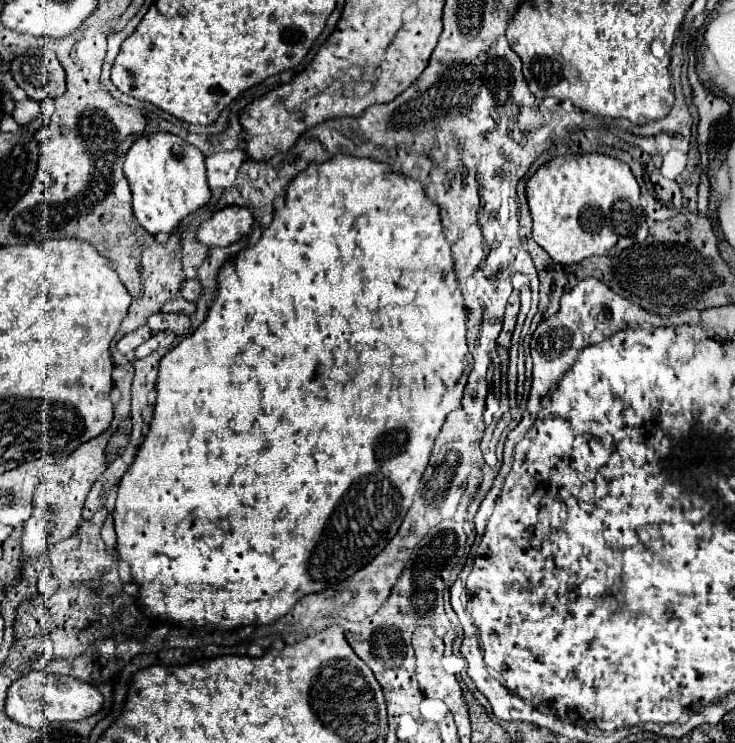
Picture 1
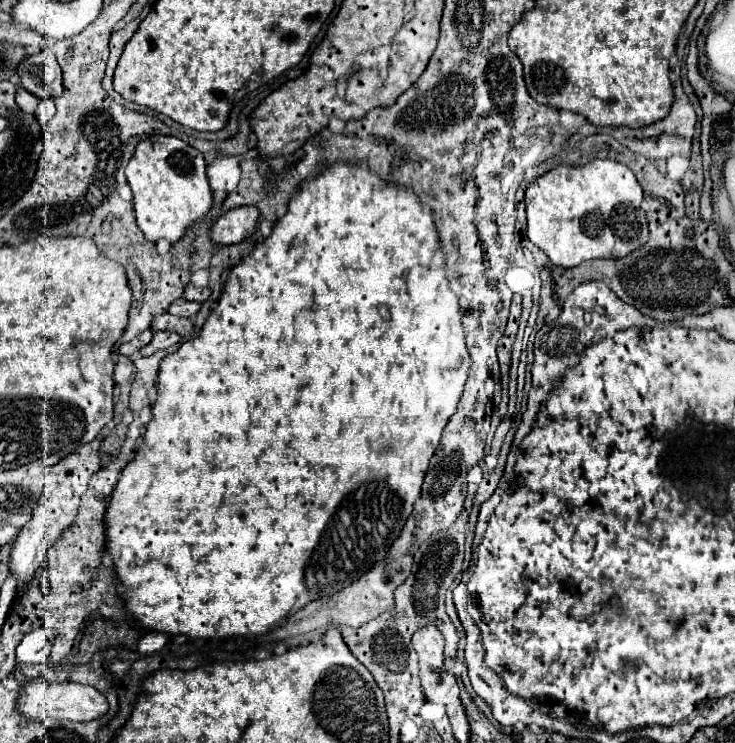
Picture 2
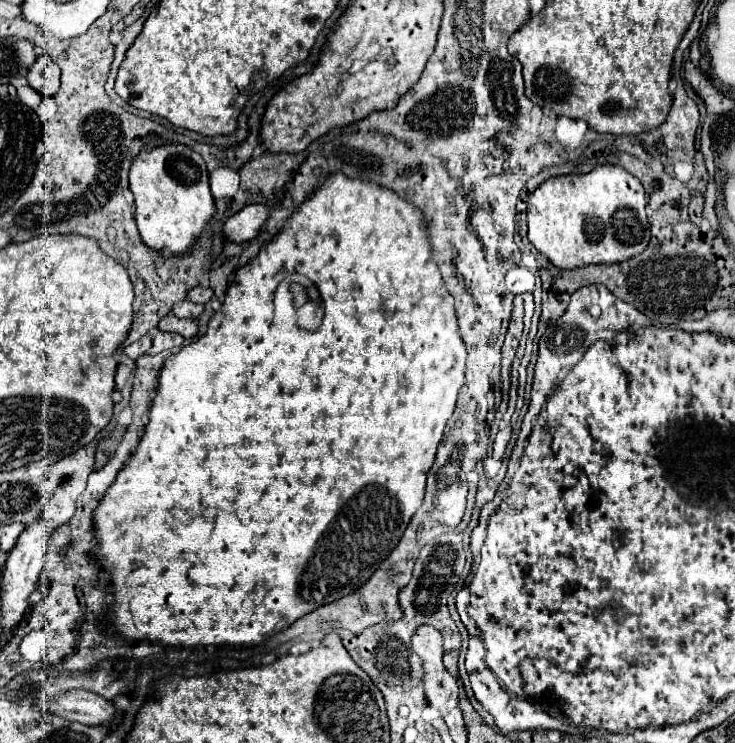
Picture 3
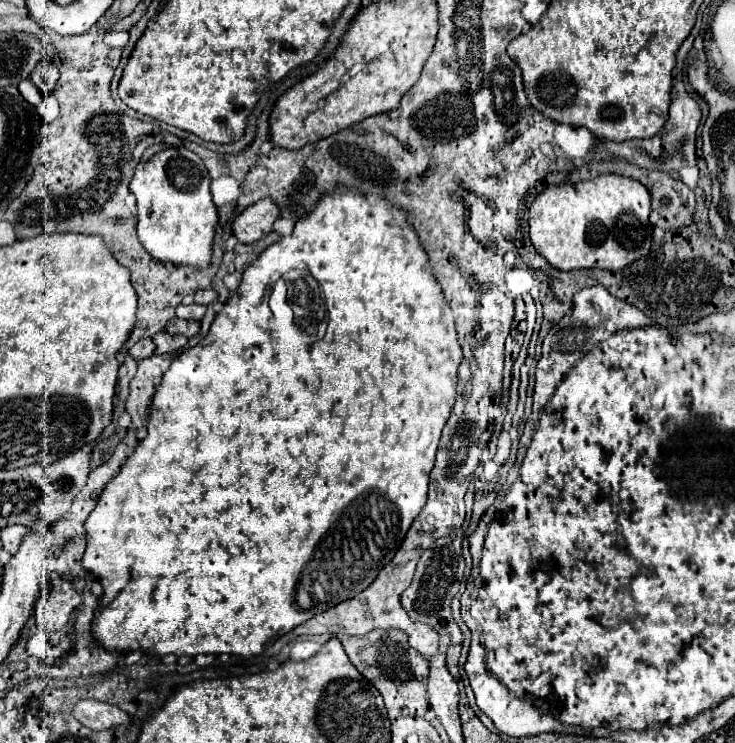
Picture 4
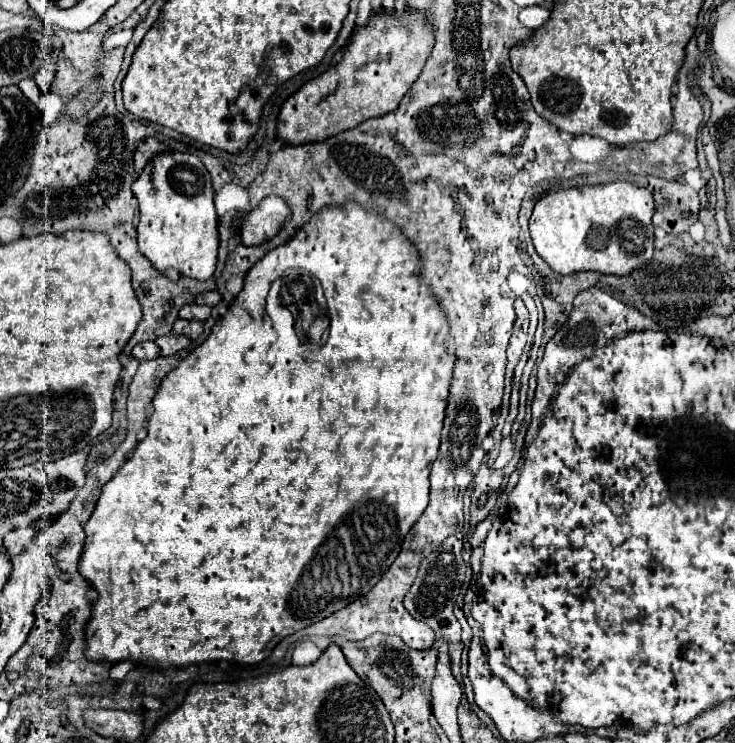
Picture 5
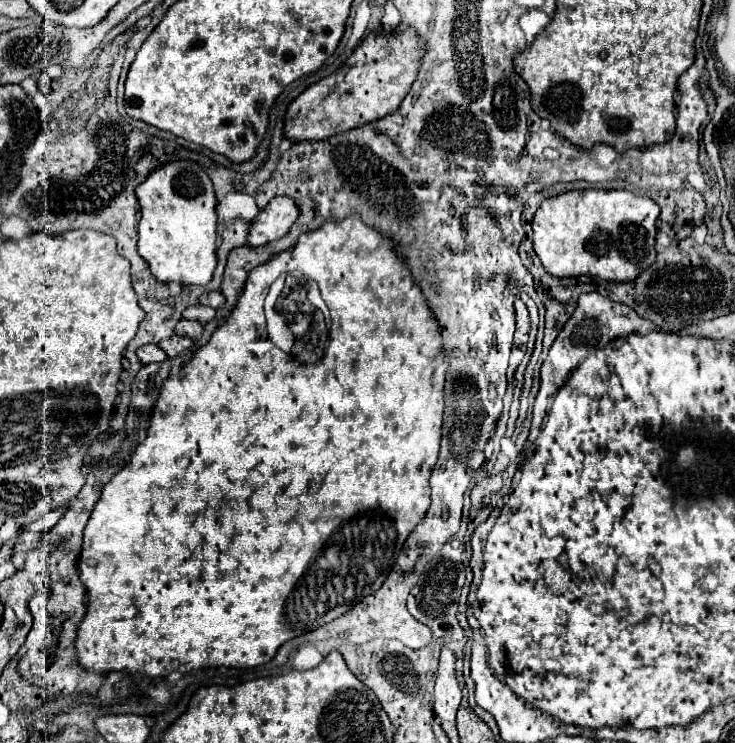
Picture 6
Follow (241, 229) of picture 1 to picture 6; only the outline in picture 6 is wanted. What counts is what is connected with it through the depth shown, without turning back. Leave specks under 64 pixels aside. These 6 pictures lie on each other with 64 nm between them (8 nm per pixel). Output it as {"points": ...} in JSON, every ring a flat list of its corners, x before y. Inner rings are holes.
{"points":[[288,196,272,198,258,212,258,216,250,222,248,244,250,246,262,246,266,242,278,240,296,222,296,216,298,216,298,208,296,208,292,198,288,198]]}

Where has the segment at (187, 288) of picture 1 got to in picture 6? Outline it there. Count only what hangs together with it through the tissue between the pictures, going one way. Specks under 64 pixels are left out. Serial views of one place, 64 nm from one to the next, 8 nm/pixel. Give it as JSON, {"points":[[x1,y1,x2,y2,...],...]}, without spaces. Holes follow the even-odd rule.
{"points":[[206,292,200,296,200,304,220,308,224,304,224,296,222,296,222,292]]}

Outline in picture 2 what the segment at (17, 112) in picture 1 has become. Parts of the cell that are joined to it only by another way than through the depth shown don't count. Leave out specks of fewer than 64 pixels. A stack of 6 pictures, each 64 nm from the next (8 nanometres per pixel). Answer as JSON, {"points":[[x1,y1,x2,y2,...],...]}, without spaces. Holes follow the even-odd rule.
{"points":[[20,90,20,94,16,96,16,104,18,104,18,108,24,112,24,114,36,114,36,110,38,110,38,98,36,96,32,96,30,92,24,92,24,90]]}

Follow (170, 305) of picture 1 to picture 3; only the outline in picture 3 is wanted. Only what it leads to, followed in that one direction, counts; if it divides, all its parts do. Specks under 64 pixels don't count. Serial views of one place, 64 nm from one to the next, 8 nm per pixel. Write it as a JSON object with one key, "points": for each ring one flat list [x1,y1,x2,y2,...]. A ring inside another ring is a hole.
{"points":[[184,300,184,302,174,304,172,314,178,316,178,318,192,318,192,320,196,320,196,318,202,314,202,310,204,310,202,304,194,304,194,302,190,302,190,300]]}

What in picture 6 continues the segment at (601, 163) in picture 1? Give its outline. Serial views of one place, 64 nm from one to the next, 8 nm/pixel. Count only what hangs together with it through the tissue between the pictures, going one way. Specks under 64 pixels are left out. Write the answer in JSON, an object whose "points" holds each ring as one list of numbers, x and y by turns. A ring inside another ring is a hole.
{"points":[[572,190,542,200,534,218,534,250,542,260,544,268,558,278,570,276,598,276,602,280,634,280,644,268,656,260,656,216,660,214,658,204,650,196,638,196,630,190]]}

